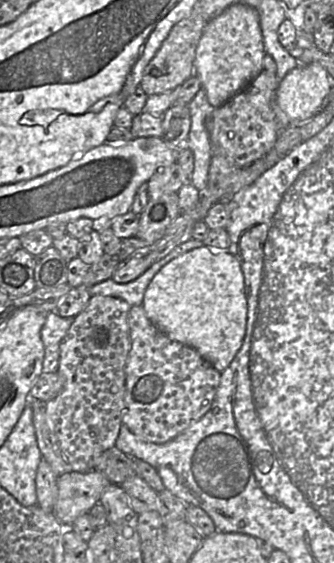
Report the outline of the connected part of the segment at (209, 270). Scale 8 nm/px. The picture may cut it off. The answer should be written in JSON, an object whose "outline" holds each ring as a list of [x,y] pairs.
{"outline":[[[203,246],[176,257],[153,277],[145,291],[142,307],[160,331],[196,350],[220,373],[230,365],[242,346],[248,310],[244,276],[238,260],[228,251]]]}

